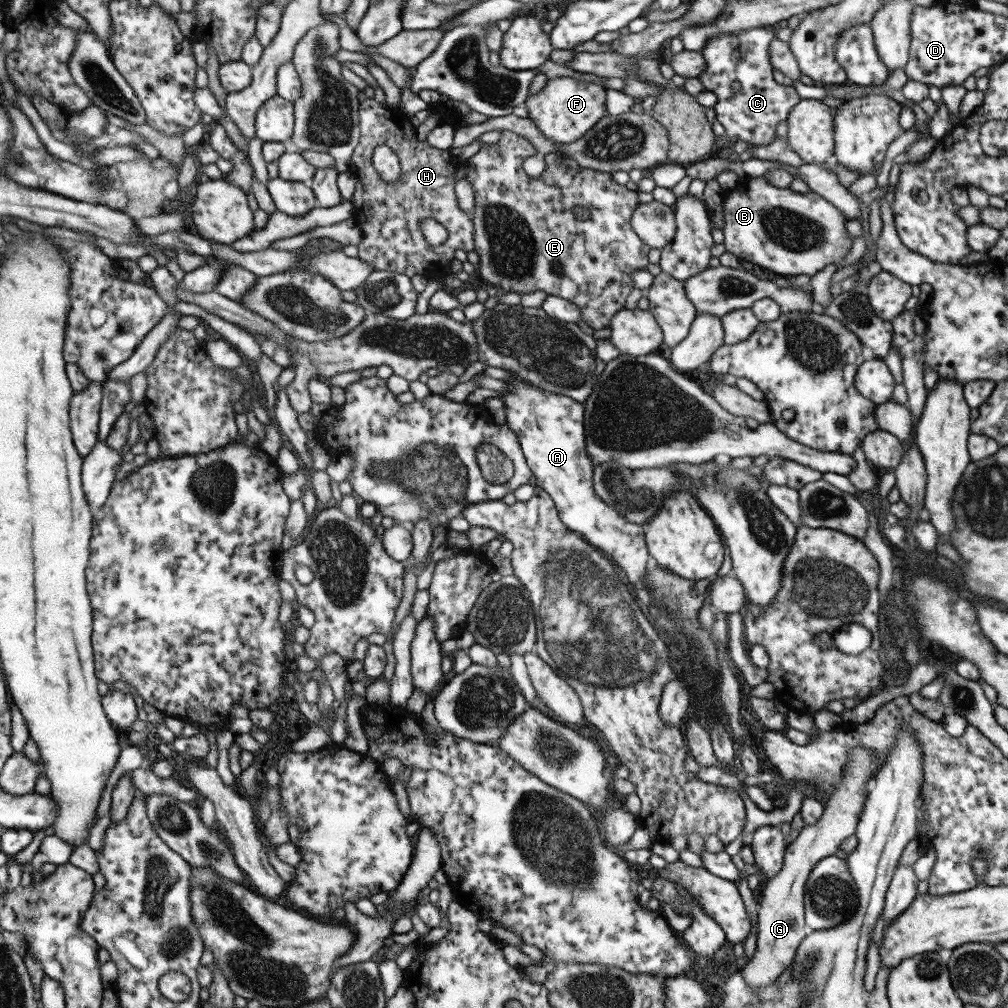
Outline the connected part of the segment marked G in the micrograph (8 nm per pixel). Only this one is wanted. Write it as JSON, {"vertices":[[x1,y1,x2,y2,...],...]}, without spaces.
{"vertices":[[855,746,851,750,847,766,843,769,845,775,839,780,835,792,830,794,829,800,824,803,823,815,816,824,804,826,794,842,787,846,780,872,777,872,774,878,770,878,766,882,765,890,762,890,762,900,758,904,755,953,752,958,742,962,740,969,747,986,760,988,772,984,793,962,798,945,809,931,805,923,805,882,817,862,834,855,841,849,842,840,854,837,856,834,866,794,878,772,873,750,865,746]]}

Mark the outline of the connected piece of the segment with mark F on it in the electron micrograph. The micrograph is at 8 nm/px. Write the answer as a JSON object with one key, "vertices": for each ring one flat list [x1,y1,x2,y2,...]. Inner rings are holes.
{"vertices":[[569,78,548,80,544,89,536,95,526,98,526,107,530,112,528,118,538,126,538,130,552,142,569,144,582,138,606,114,606,89,596,84,572,82]]}

